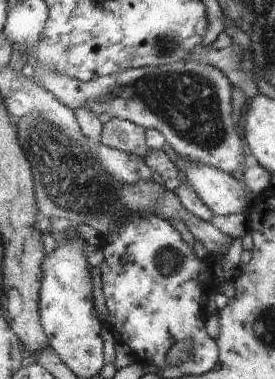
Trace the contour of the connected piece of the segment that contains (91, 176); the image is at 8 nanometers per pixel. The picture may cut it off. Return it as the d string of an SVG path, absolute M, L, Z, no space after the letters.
M23 117L18 123L18 131L22 140L22 147L26 150L37 184L37 196L42 215L50 219L70 219L74 225L89 225L101 231L105 236L112 231L120 231L123 225L131 224L137 215L158 215L162 219L183 221L190 229L195 239L201 241L210 251L210 258L216 258L224 249L234 243L234 236L224 233L222 229L212 222L204 221L200 216L194 215L186 209L178 193L159 184L154 179L141 180L138 183L124 183L114 177L98 157L92 155L90 147L84 147L80 141L70 137L58 123L48 117Z

